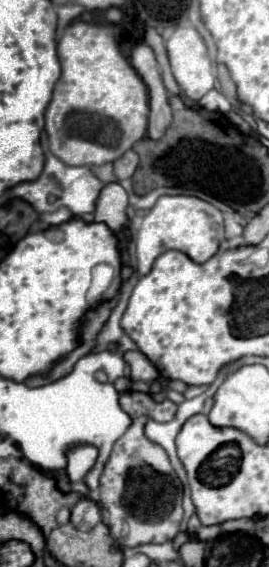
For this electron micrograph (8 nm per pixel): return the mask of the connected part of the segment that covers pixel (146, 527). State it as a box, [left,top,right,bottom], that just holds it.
[99,391,183,549]

